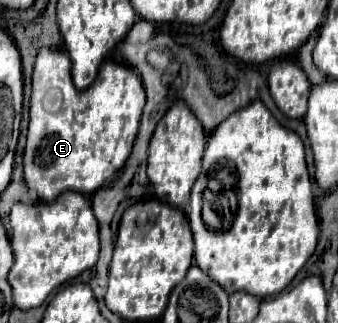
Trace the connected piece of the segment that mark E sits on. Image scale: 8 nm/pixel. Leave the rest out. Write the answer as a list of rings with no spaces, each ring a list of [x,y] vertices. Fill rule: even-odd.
[[[40,48],[32,72],[30,126],[24,148],[24,180],[28,188],[38,194],[38,200],[54,202],[64,190],[94,194],[96,190],[106,186],[130,156],[144,104],[146,90],[142,86],[142,78],[130,66],[118,64],[114,60],[104,60],[94,84],[86,90],[78,90],[72,84],[72,62],[66,50]]]

